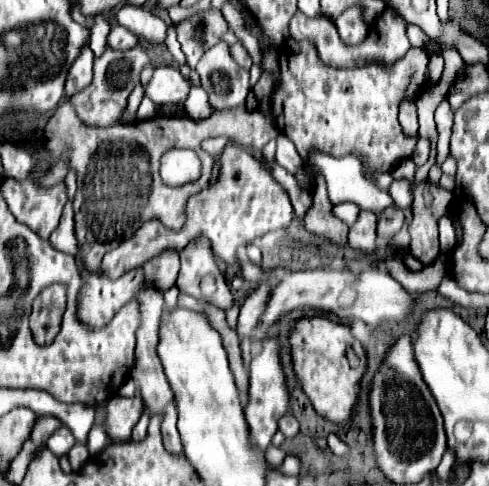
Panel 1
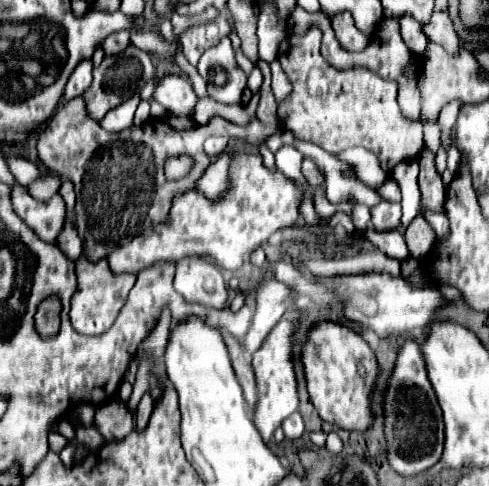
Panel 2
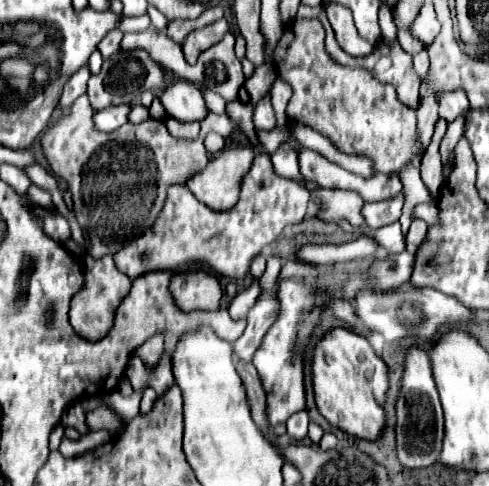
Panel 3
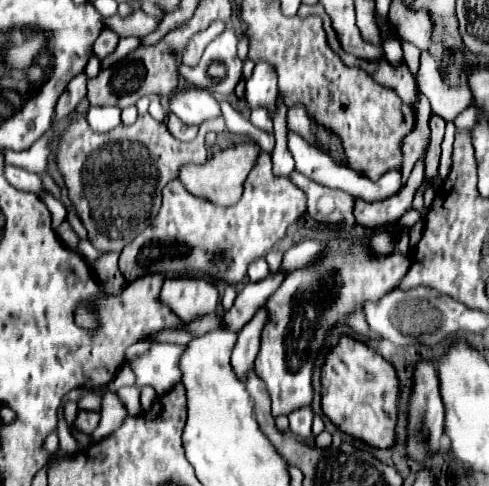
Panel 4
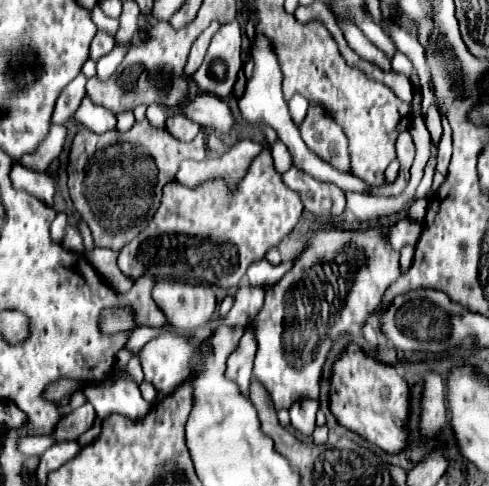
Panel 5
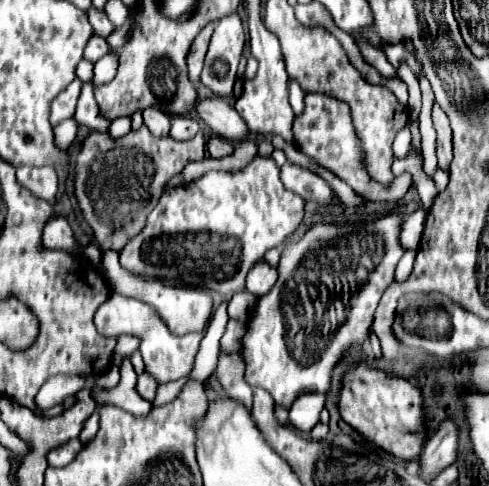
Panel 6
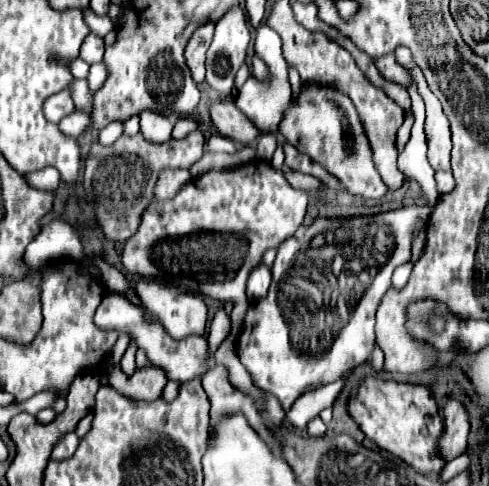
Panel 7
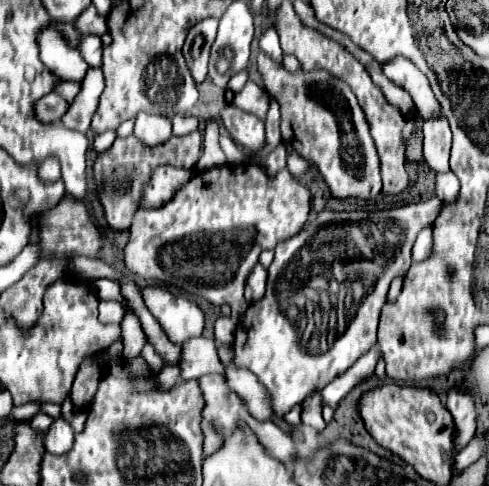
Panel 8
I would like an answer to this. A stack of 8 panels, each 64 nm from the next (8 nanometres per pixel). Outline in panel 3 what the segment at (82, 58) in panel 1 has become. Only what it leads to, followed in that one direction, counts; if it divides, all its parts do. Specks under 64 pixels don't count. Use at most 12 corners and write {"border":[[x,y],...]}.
{"border":[[86,66],[72,74],[64,86],[60,106],[68,108],[72,100],[86,92],[90,70]]}

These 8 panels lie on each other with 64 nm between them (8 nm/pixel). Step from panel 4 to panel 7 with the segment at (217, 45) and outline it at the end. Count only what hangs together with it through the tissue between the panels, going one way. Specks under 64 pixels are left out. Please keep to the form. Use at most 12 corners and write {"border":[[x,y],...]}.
{"border":[[240,6],[216,22],[206,82],[230,94],[250,26]]}

